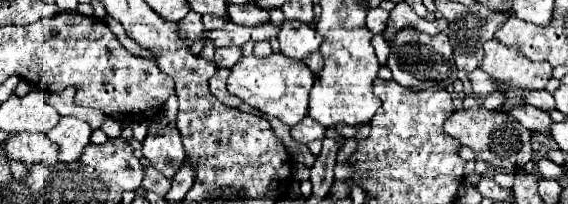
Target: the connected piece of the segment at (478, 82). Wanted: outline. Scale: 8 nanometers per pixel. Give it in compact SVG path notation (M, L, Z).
M476 68L472 74L468 74L468 78L470 78L470 82L472 82L474 92L478 92L478 94L490 94L490 92L498 90L498 86L492 84L492 80L488 78L488 74L482 72L480 68Z

